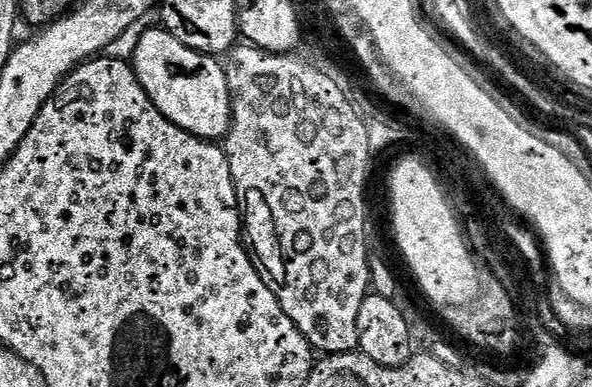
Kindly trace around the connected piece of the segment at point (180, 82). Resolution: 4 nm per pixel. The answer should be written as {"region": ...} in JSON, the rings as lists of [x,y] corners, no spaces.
{"region":[[[156,29],[143,33],[133,50],[131,72],[144,88],[146,99],[162,117],[197,138],[215,142],[227,136],[232,110],[224,65],[187,48],[168,31]]]}

